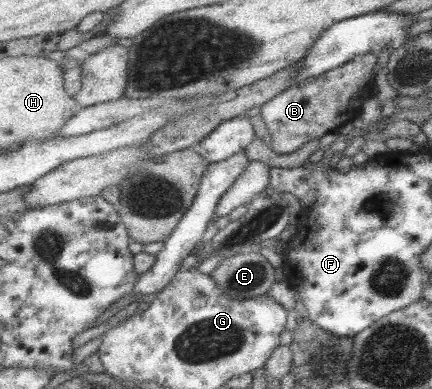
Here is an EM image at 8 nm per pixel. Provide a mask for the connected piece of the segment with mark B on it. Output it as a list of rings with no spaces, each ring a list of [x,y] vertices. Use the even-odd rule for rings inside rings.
[[[373,51],[359,55],[342,67],[291,86],[264,105],[261,115],[270,132],[271,150],[279,155],[291,154],[303,144],[320,139],[353,122],[360,115],[363,102],[374,96],[373,90],[377,84],[373,70],[377,62],[379,60]]]

